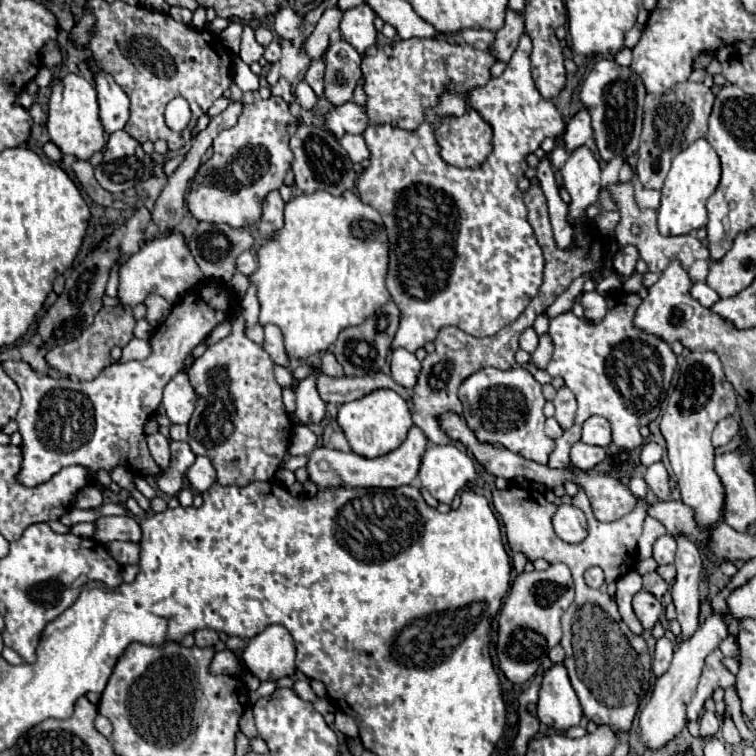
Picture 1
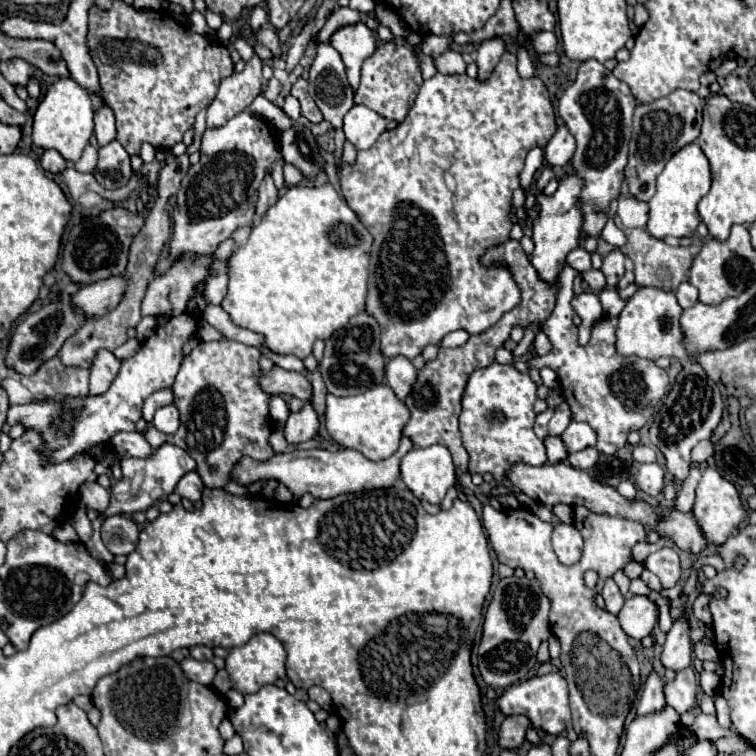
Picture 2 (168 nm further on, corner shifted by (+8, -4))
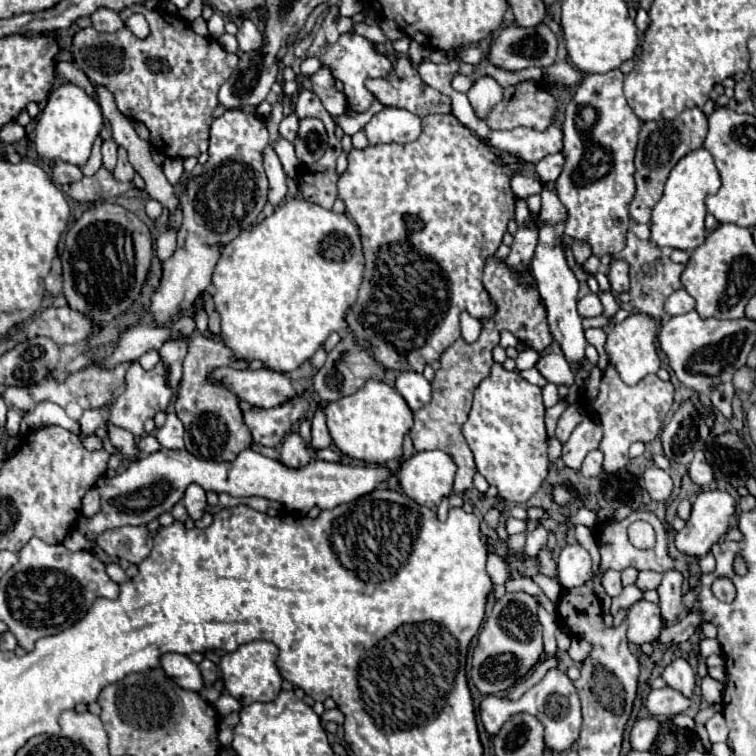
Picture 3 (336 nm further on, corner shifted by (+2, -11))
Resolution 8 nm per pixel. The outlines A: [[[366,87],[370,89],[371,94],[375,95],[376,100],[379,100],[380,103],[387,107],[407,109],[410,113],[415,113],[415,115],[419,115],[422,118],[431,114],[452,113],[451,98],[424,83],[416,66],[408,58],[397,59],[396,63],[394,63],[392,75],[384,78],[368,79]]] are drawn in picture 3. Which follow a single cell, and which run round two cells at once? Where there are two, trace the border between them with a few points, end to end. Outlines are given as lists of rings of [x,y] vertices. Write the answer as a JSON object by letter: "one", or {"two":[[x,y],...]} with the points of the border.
{"A":"one"}

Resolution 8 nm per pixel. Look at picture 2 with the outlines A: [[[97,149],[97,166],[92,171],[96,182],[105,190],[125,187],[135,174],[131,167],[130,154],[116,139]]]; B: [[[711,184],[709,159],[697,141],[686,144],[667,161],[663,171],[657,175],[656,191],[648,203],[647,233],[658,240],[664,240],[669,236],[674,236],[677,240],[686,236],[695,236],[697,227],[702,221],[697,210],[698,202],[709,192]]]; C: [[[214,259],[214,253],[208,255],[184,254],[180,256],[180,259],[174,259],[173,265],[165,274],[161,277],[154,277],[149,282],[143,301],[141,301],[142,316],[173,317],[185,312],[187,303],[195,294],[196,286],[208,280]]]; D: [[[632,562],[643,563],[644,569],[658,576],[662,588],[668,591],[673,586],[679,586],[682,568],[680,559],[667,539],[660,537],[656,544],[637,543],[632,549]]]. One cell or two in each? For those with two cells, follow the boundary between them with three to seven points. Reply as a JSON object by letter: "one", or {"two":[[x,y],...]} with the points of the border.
{"A":"one","B":"one","C":"one","D":{"two":[[668,544],[654,550],[643,562]]}}

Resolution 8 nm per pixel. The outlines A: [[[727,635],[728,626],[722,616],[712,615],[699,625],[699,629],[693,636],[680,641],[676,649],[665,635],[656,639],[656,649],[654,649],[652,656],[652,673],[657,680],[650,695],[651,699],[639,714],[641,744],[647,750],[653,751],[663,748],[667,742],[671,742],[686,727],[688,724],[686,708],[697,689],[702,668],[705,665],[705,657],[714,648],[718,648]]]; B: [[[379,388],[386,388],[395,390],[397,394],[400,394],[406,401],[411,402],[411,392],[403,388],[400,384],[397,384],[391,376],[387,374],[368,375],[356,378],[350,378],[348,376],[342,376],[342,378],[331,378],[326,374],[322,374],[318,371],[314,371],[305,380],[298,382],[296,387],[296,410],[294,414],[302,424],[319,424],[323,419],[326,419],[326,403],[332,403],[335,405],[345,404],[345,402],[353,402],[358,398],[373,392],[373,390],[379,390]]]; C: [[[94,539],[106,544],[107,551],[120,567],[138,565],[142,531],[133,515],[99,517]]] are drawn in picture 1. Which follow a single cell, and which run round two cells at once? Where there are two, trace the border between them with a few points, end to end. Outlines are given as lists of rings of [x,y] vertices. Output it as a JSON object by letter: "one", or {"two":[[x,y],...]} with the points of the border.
{"A":{"two":[[674,648],[669,667],[657,679]]},"B":{"two":[[319,372],[316,375],[315,384],[318,395],[325,403]]},"C":{"two":[[139,543],[116,540],[110,541],[106,545]]}}

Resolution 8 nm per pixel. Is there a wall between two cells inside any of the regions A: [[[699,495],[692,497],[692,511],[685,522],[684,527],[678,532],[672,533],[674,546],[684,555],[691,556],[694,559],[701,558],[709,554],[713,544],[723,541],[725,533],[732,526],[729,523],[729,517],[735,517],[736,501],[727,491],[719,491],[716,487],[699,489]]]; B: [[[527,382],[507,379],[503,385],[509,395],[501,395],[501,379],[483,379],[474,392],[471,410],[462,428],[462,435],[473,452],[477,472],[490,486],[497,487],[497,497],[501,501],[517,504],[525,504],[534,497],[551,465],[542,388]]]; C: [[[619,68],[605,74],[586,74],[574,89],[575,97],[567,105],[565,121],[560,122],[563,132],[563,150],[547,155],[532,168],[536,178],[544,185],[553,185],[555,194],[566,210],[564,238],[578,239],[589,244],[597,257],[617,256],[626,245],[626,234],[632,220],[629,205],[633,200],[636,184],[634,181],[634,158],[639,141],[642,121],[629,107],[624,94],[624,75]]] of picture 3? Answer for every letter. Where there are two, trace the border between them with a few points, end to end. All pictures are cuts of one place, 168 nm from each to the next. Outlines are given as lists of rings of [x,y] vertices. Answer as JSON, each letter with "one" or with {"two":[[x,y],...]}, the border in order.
{"A":"one","B":"one","C":{"two":[[562,151],[564,162],[553,184]]}}

